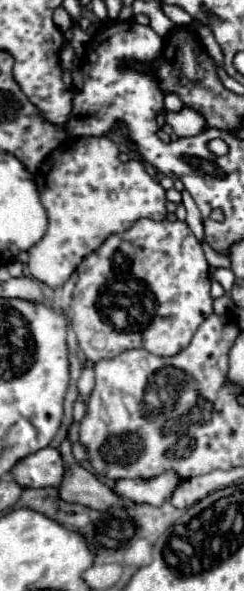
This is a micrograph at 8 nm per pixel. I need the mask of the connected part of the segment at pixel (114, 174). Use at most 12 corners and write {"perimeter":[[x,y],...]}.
{"perimeter":[[76,137],[34,173],[48,213],[30,275],[62,287],[166,191],[108,137]]}

